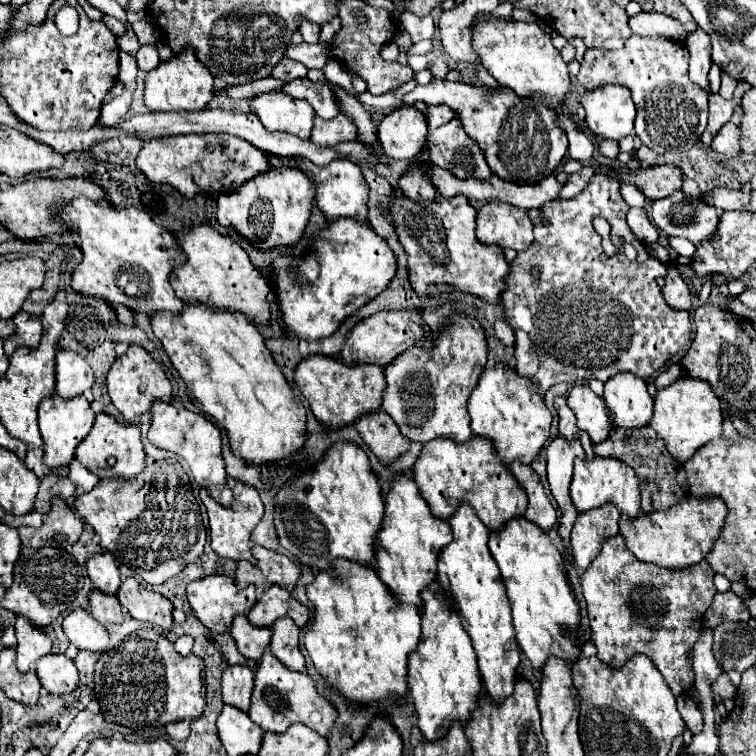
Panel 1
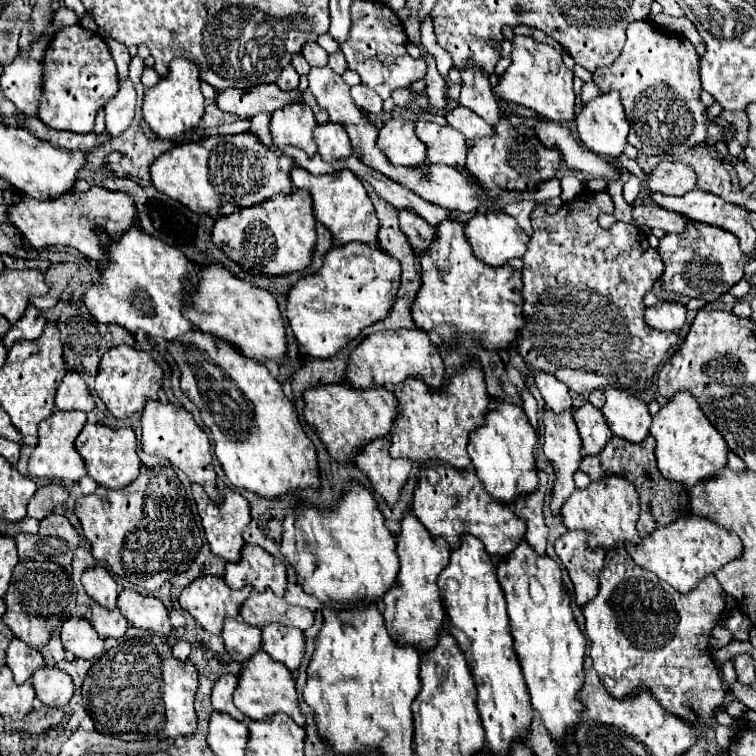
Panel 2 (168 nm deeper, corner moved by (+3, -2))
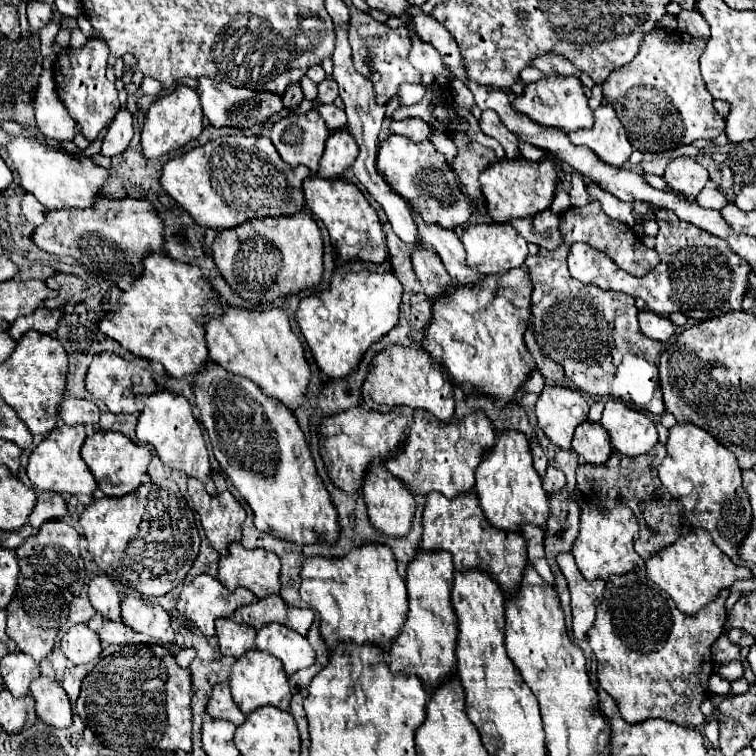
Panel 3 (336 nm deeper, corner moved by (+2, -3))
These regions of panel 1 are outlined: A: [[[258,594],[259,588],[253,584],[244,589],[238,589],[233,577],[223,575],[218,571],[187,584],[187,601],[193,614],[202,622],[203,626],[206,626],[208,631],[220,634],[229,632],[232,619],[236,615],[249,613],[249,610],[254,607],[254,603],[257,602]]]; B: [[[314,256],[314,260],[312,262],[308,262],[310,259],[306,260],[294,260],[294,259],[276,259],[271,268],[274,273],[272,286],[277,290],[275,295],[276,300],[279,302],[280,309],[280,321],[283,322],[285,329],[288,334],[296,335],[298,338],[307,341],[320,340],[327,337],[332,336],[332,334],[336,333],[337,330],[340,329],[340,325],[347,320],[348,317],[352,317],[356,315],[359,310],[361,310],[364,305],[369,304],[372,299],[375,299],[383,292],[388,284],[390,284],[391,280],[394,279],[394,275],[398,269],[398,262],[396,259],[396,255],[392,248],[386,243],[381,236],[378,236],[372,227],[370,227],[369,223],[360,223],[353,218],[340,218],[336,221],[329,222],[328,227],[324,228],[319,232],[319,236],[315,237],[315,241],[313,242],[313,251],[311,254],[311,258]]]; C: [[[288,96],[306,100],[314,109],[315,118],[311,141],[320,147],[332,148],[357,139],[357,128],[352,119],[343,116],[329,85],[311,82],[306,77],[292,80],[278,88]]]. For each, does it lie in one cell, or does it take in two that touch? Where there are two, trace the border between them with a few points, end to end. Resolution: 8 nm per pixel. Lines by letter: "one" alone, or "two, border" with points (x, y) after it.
A: one
B: one
C: two, border (341, 113), (330, 119), (315, 115)

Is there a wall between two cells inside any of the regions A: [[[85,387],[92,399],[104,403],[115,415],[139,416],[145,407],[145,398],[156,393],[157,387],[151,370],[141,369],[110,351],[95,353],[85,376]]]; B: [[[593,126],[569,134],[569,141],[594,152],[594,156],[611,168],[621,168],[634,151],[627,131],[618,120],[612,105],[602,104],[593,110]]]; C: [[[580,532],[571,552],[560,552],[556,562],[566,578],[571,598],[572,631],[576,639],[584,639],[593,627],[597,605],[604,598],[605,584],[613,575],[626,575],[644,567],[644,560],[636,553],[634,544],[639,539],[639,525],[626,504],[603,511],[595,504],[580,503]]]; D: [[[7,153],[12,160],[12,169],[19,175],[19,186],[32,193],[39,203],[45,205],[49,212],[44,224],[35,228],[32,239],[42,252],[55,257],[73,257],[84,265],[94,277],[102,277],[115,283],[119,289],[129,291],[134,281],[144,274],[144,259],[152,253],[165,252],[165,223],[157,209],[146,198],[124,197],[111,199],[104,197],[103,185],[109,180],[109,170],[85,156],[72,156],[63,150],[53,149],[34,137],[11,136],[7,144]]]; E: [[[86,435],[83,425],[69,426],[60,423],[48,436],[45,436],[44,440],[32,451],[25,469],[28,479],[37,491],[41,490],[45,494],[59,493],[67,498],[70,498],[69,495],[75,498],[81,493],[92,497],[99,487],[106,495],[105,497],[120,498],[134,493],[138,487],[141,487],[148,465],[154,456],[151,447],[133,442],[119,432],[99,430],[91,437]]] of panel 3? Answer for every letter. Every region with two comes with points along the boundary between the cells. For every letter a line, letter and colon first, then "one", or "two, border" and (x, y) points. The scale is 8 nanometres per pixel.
A: one
B: one
C: two, border (571, 552), (578, 572), (586, 580), (601, 579), (605, 583)
D: two, border (102, 195), (95, 200), (91, 207), (49, 210)
E: two, border (87, 437), (81, 445), (80, 455), (98, 486)

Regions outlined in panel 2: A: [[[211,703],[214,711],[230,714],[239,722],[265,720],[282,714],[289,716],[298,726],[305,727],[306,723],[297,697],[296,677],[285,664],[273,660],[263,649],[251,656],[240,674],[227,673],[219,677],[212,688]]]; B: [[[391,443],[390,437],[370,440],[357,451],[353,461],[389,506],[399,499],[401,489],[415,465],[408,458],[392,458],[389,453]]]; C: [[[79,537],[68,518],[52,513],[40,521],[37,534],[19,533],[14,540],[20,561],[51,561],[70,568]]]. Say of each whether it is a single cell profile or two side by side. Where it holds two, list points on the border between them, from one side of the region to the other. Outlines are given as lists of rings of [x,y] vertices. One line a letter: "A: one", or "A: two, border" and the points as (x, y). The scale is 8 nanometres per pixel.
A: two, border (238, 674), (238, 681), (232, 701), (247, 719)
B: one
C: one

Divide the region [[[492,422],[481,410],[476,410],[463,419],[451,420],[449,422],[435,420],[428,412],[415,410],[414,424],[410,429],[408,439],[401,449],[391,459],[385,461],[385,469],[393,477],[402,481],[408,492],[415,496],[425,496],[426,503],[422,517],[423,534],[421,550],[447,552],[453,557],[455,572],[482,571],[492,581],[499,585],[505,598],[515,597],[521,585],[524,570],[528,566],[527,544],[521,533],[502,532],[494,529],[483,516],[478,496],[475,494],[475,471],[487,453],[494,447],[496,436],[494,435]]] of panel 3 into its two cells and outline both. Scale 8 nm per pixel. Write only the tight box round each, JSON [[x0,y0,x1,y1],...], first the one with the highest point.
[[385,410,496,499],[421,491,529,599]]

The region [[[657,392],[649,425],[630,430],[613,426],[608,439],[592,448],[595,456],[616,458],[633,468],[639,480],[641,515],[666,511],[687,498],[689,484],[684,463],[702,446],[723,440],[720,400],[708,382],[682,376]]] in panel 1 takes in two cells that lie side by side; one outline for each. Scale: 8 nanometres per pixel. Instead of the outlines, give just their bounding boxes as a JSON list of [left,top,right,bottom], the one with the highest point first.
[[649,376,723,465],[594,425,689,515]]

